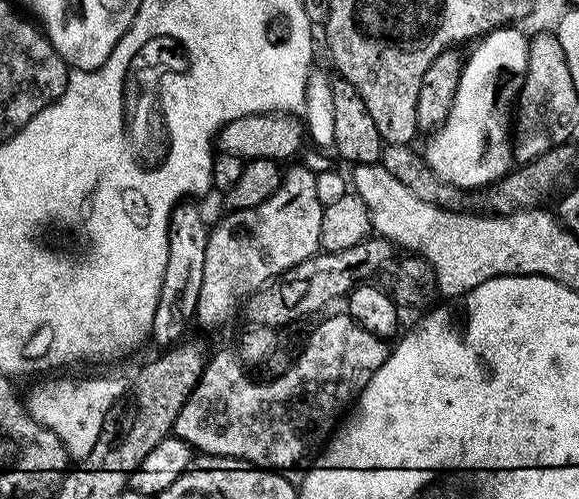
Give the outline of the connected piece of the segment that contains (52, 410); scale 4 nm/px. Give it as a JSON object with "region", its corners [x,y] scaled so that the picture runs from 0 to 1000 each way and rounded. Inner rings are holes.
{"region":[[[123,754],[130,758],[88,758],[83,766],[67,766],[54,784],[43,790],[47,828],[64,850],[86,862],[104,878],[105,890],[116,902],[117,920],[138,922],[154,914],[161,894],[174,884],[178,870],[178,844],[185,828],[199,814],[199,804],[212,790],[212,774],[199,758],[150,758],[157,754]]]}

